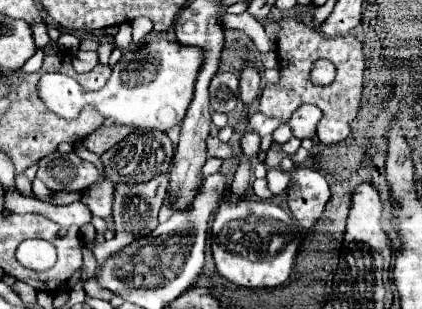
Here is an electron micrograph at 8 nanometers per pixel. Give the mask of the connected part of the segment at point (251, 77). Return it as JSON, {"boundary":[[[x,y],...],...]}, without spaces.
{"boundary":[[[243,66],[241,70],[241,78],[239,78],[239,90],[241,90],[241,100],[245,104],[251,104],[261,90],[261,74],[257,66]]]}

